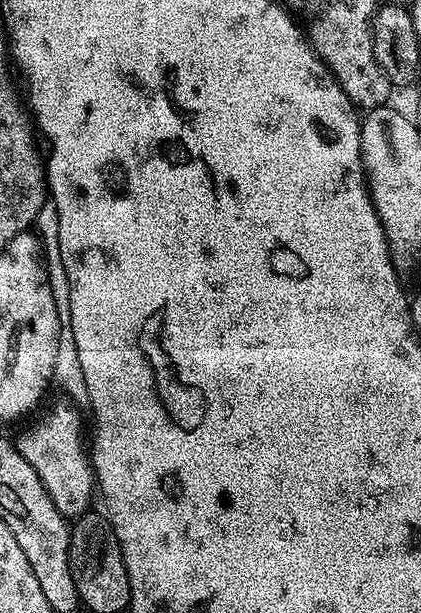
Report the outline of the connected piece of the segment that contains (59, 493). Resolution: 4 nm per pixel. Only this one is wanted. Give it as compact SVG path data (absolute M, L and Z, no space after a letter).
M61 401L56 403L35 426L28 427L19 438L16 438L16 449L28 464L32 464L36 476L44 484L48 496L56 504L62 517L74 520L89 511L86 509L90 506L90 493L95 493L96 483L92 458L88 453L88 438L87 435L86 438L82 435L79 407L69 401Z

